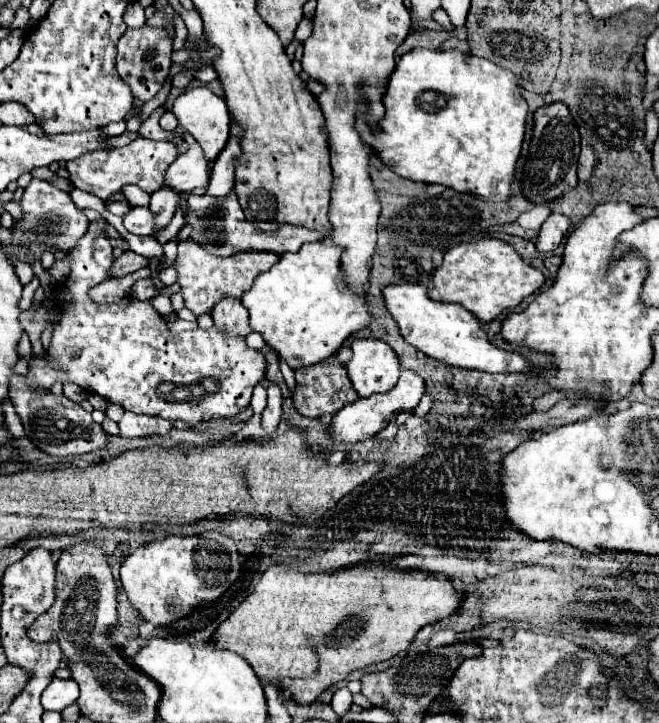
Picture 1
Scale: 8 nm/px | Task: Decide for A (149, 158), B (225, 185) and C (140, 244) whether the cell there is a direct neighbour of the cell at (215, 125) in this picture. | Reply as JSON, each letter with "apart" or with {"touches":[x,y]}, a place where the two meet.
{"A":"apart","B":{"touches":[226,143]},"C":"apart"}

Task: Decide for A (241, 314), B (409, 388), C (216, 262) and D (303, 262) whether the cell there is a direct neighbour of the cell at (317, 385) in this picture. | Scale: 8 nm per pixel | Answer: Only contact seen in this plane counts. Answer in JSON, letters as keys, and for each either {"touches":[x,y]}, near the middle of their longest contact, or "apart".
{"A":"apart","B":{"touches":[345,405]},"C":"apart","D":{"touches":[314,363]}}

